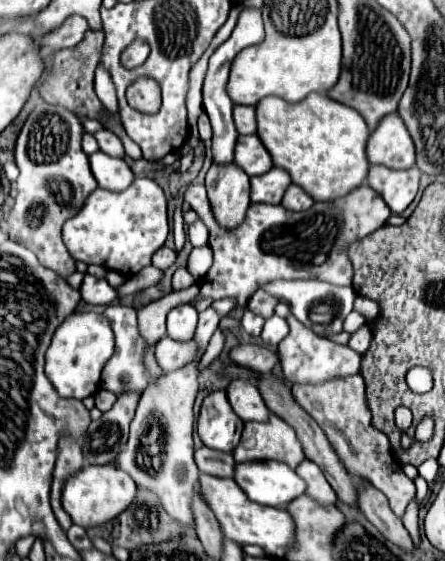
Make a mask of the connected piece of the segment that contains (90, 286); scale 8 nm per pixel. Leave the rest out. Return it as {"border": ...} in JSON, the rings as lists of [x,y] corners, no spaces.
{"border":[[[85,273],[85,279],[79,291],[83,301],[91,305],[111,305],[113,301],[117,301],[117,291],[105,279],[93,277],[89,273]]]}

